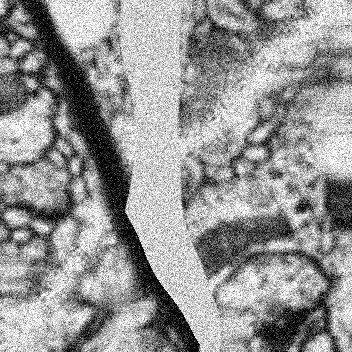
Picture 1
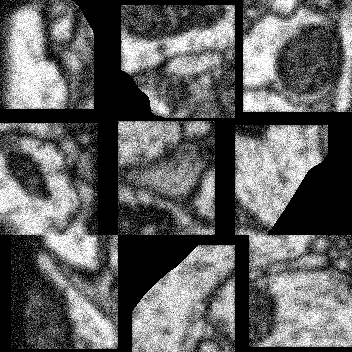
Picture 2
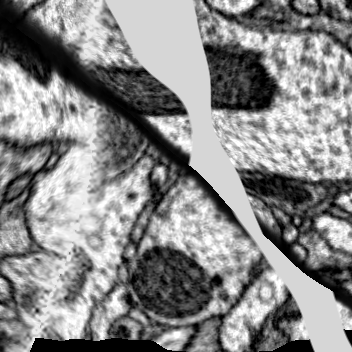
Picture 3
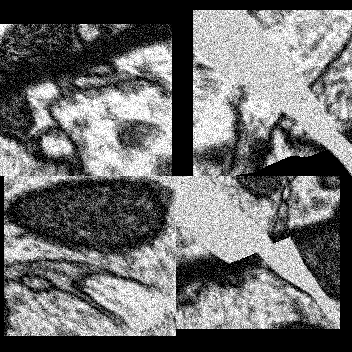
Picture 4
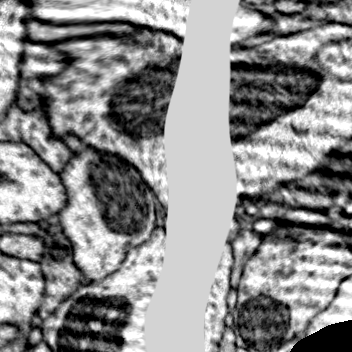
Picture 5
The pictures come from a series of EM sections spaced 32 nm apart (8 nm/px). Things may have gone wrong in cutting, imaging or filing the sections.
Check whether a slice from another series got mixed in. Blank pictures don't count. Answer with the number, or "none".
1

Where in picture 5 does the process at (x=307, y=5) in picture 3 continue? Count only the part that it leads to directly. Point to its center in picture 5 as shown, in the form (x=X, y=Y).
(x=289, y=4)

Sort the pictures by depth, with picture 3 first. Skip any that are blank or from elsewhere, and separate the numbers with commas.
3, 4, 2, 5

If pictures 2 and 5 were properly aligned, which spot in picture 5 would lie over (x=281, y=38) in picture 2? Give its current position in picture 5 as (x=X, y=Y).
(x=93, y=217)

